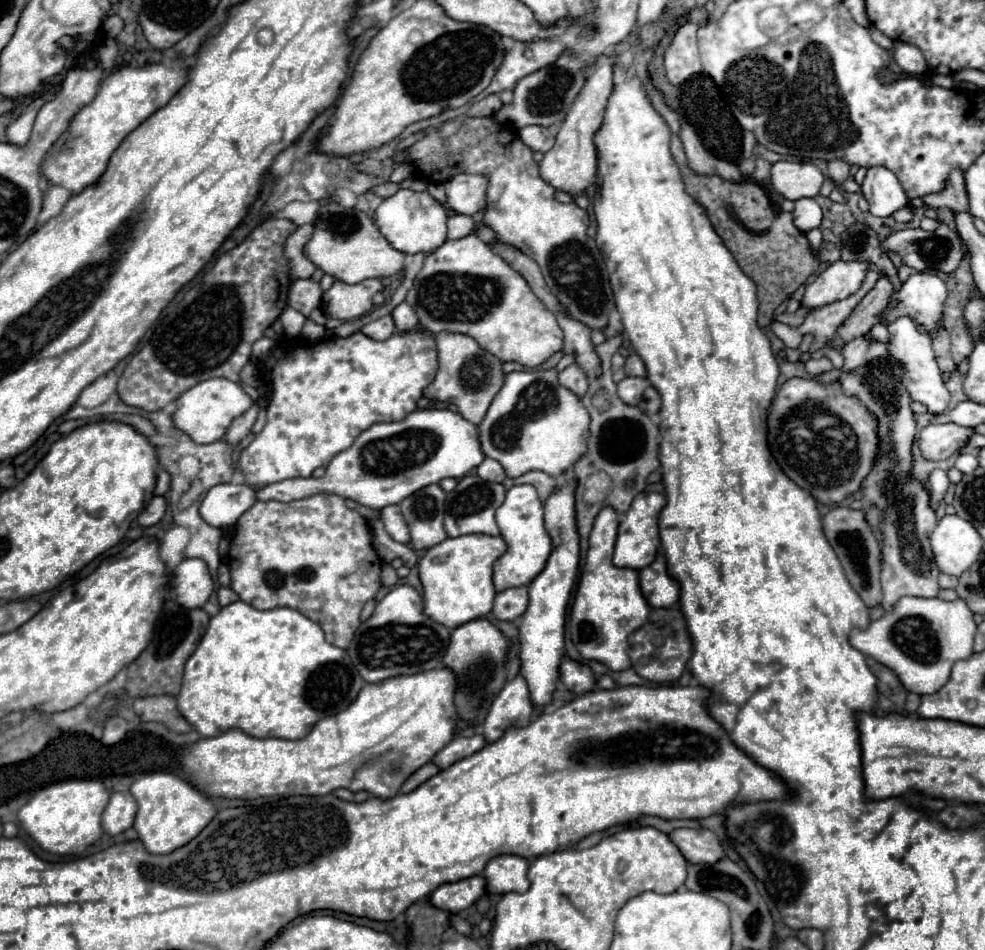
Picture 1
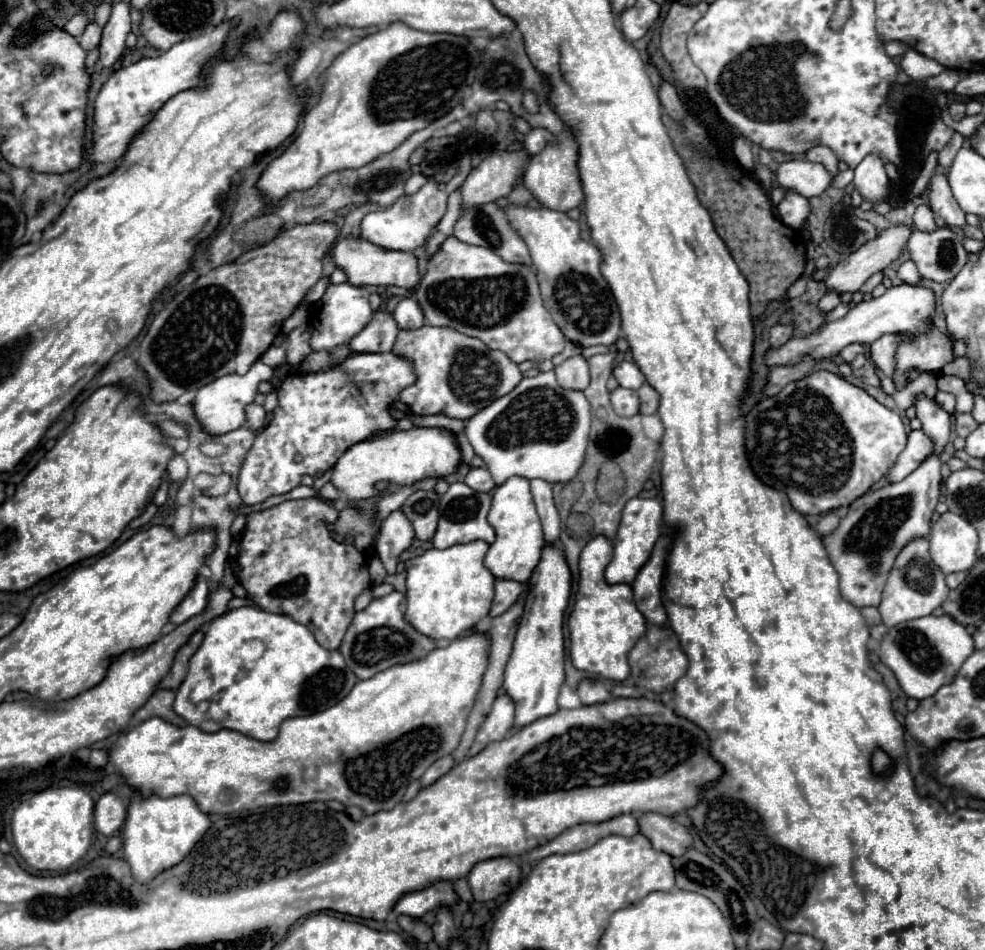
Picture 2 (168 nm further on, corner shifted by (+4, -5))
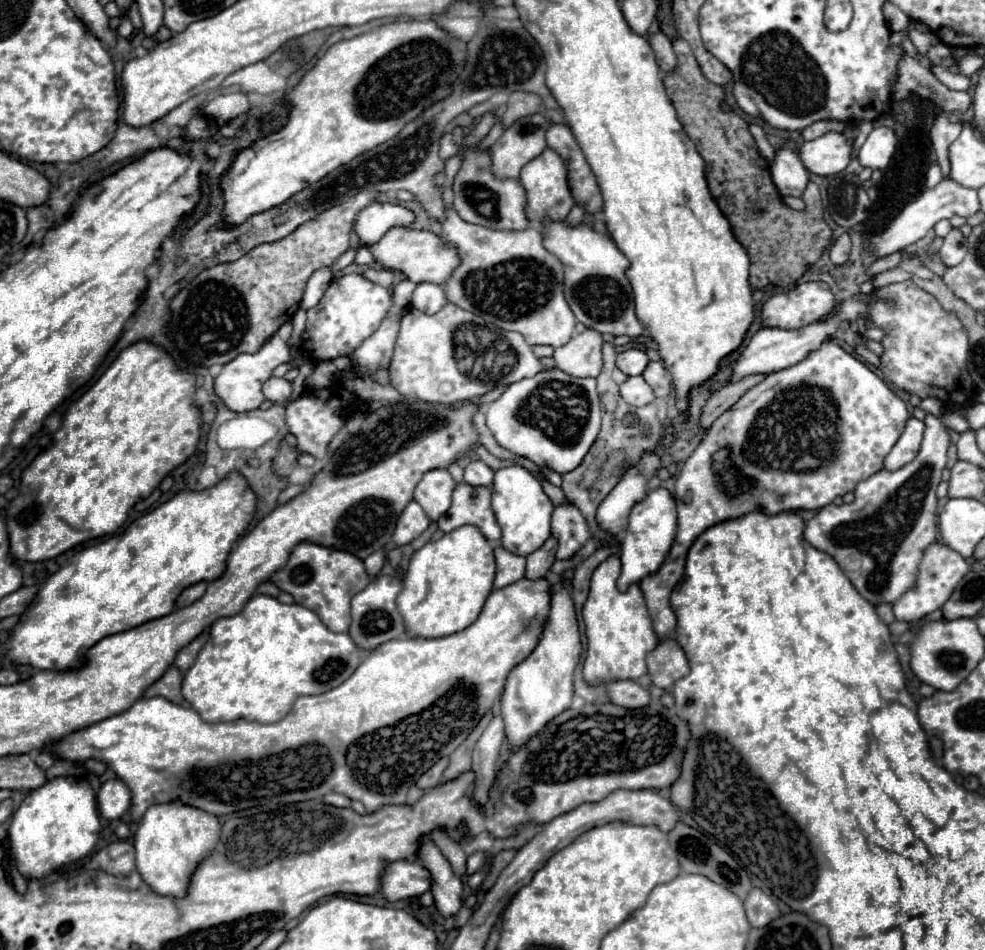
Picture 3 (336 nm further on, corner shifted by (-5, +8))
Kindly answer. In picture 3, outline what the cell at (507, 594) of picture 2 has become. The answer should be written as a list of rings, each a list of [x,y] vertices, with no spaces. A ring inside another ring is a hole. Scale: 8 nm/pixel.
[[[494,546],[494,558],[496,558],[494,588],[504,588],[504,586],[524,578],[524,572],[526,572],[524,556],[512,554],[502,546]]]

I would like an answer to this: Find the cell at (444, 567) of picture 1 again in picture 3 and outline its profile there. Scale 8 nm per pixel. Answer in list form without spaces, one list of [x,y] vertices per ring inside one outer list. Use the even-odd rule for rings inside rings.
[[[472,526],[456,528],[440,540],[428,542],[416,550],[410,558],[402,592],[396,598],[408,636],[444,638],[468,628],[478,618],[484,600],[492,592],[494,572],[496,562],[492,560],[492,544]]]

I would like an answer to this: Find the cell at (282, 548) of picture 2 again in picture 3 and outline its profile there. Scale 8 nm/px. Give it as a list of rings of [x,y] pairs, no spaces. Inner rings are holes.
[[[304,542],[292,550],[288,564],[278,570],[270,580],[282,592],[292,594],[296,604],[316,612],[332,632],[346,632],[350,624],[350,600],[356,592],[360,592],[360,588],[368,586],[370,578],[364,570],[362,560],[352,556],[350,552],[340,552]]]

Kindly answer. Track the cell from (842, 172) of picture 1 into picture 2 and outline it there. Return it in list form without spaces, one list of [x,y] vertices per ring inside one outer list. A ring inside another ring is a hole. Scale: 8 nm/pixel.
[[[817,145],[815,149],[809,149],[807,153],[807,159],[809,161],[813,161],[813,163],[821,163],[829,173],[831,173],[831,177],[835,177],[837,173],[839,173],[839,169],[837,169],[837,157],[835,157],[835,153],[831,151],[831,149],[827,149],[827,147],[823,147],[823,145]]]

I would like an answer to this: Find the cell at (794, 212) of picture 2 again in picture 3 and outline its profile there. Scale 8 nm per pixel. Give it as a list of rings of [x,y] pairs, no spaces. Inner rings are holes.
[[[778,148],[770,162],[770,172],[782,196],[802,196],[808,184],[808,170],[794,150]]]

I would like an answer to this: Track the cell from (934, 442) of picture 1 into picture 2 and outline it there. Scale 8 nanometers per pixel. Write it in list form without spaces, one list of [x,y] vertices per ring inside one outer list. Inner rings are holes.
[[[911,431],[907,447],[903,449],[903,453],[899,455],[899,459],[895,461],[895,465],[889,471],[889,481],[895,483],[895,481],[905,479],[927,457],[933,455],[933,449],[935,449],[935,443],[933,443],[933,439],[929,435],[925,435],[923,431]]]

